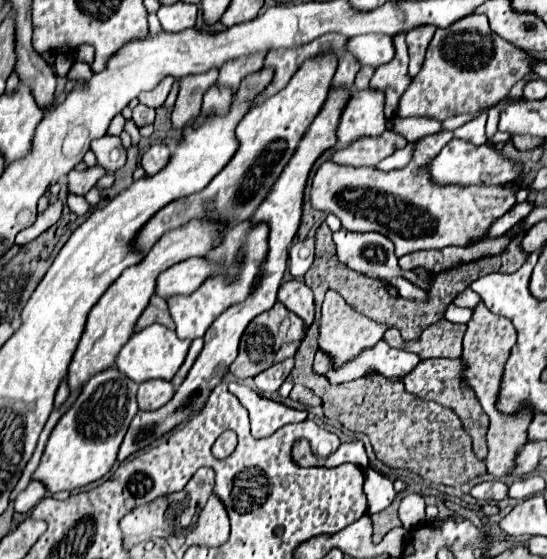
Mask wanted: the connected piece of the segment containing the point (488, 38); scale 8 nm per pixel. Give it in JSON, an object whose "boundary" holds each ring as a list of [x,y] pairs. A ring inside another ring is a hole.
{"boundary":[[[467,16],[457,20],[451,28],[435,32],[421,72],[411,80],[409,88],[399,100],[397,116],[429,116],[445,120],[463,112],[477,112],[491,108],[507,96],[507,92],[527,74],[531,58],[527,52],[497,36],[487,22],[487,16]]]}

